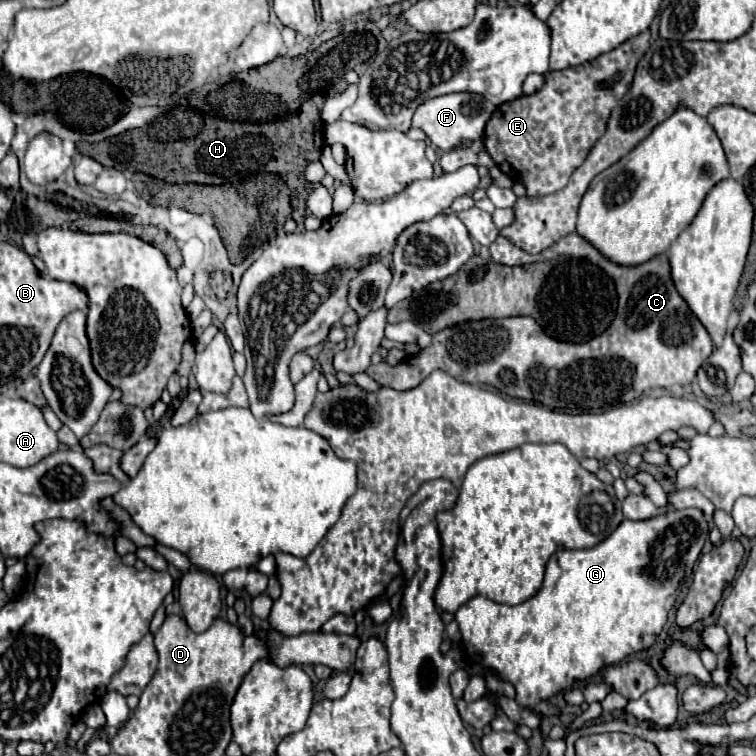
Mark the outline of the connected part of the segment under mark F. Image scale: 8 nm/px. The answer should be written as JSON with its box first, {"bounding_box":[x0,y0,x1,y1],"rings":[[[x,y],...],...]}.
{"bounding_box":[412,93,496,151],"rings":[[[448,93],[448,95],[432,97],[422,105],[418,105],[412,117],[412,127],[422,129],[428,135],[428,139],[442,151],[450,151],[472,139],[482,139],[484,125],[488,117],[492,117],[494,109],[496,107],[478,93]]]}

